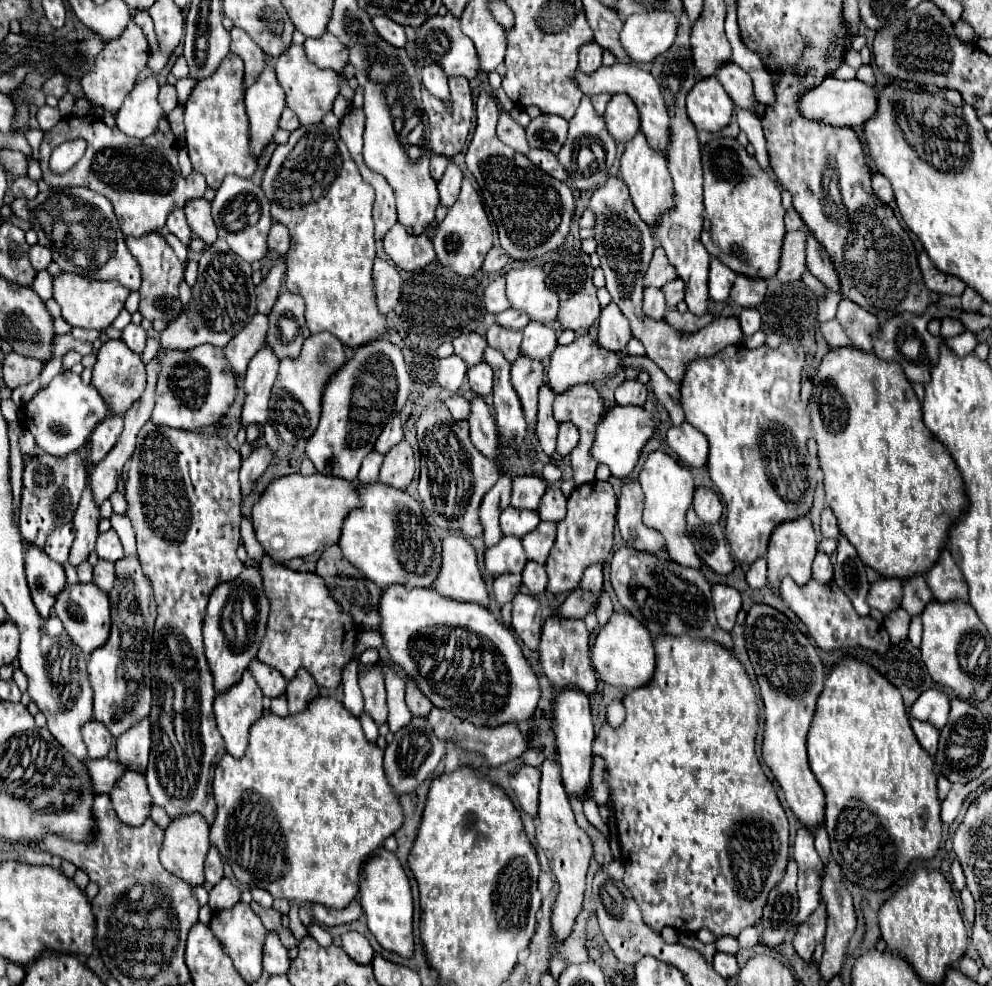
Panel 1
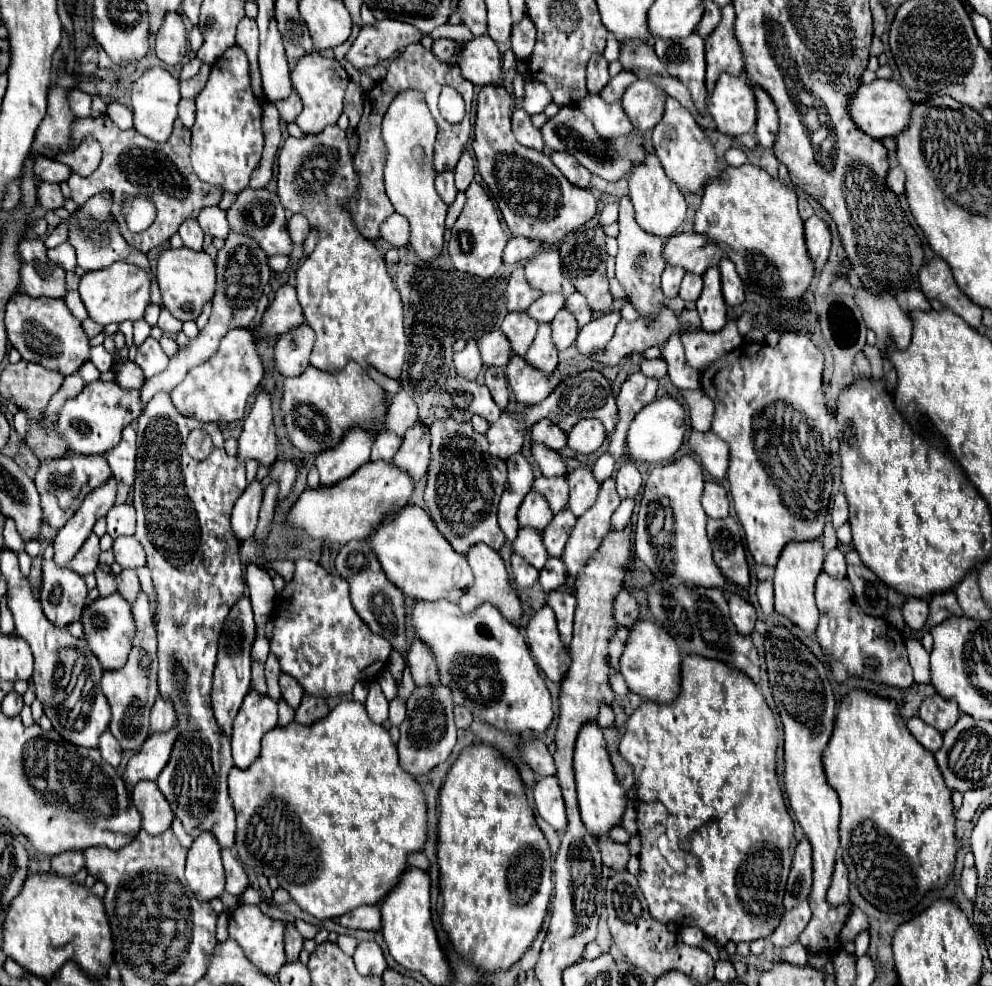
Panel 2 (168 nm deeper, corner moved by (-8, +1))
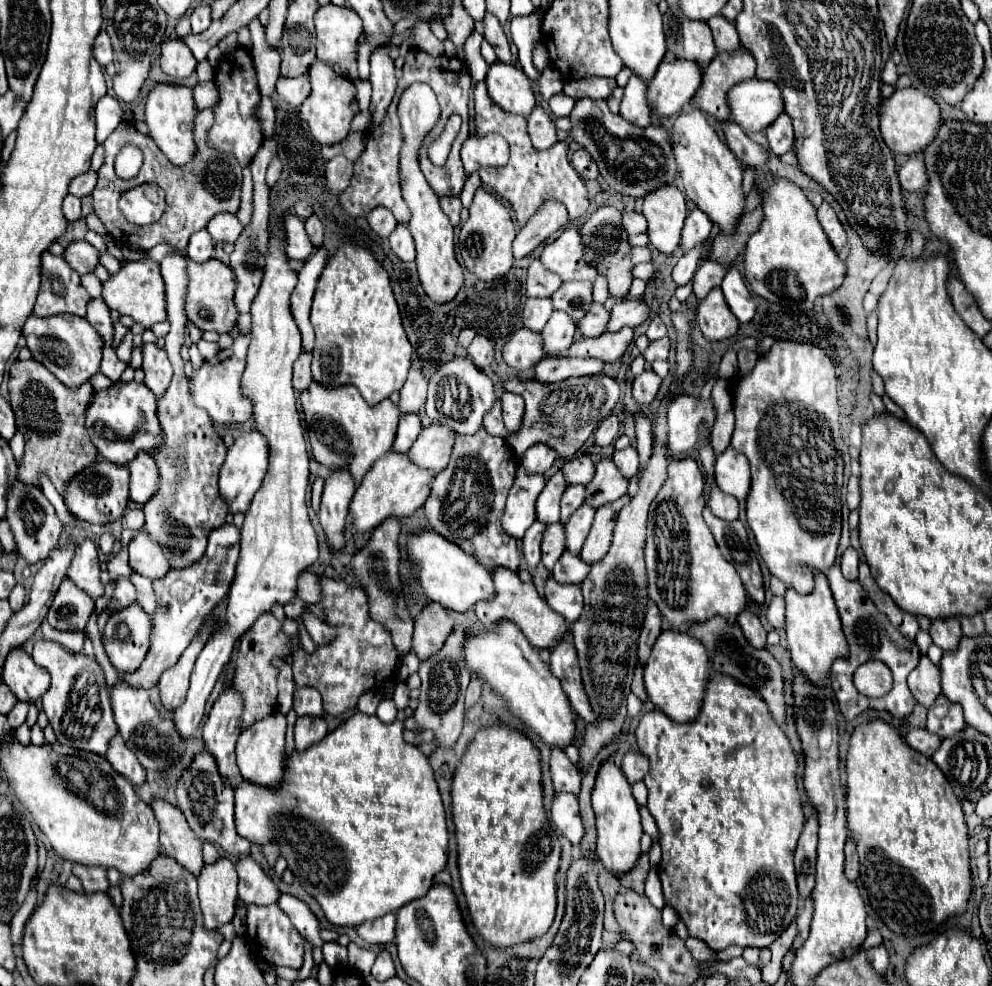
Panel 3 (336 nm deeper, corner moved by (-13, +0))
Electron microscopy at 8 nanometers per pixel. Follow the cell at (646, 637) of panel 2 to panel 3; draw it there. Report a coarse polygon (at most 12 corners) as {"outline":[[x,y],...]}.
{"outline":[[663,630],[643,678],[675,722],[701,710],[711,660],[689,632]]}

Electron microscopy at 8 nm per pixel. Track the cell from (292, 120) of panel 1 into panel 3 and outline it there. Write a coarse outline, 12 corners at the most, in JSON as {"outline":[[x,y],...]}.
{"outline":[[279,76],[277,92],[291,106],[311,92],[307,76]]}

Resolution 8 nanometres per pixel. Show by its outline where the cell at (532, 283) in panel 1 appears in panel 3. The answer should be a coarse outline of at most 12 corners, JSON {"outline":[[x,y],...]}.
{"outline":[[571,226],[541,252],[543,266],[567,280],[597,276]]}

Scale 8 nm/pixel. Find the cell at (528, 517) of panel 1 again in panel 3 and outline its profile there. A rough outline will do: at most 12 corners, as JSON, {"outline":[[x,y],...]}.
{"outline":[[563,472],[547,480],[537,500],[539,522],[559,522],[567,480]]}

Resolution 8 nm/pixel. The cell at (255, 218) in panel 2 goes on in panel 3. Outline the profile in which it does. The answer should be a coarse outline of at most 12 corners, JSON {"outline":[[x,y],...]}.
{"outline":[[285,214],[287,254],[307,260],[315,246],[301,218]]}

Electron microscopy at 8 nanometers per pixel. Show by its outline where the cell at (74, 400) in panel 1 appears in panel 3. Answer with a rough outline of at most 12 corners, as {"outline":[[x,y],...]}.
{"outline":[[143,382],[95,392],[85,432],[129,464],[163,446],[157,398]]}

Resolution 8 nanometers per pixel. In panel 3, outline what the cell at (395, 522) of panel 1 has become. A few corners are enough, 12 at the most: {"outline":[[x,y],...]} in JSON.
{"outline":[[429,528],[407,538],[427,598],[469,612],[491,572]]}

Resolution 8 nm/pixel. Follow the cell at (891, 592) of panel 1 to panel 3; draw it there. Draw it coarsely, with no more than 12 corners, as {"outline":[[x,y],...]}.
{"outline":[[959,618],[933,620],[933,644],[955,652],[963,638]]}

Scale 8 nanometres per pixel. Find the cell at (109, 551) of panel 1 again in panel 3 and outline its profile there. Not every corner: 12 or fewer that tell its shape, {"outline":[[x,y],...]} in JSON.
{"outline":[[145,532],[129,542],[129,564],[141,576],[163,578],[171,562]]}

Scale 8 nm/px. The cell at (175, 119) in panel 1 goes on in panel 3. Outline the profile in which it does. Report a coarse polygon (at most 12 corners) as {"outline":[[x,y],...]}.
{"outline":[[215,78],[199,82],[195,104],[199,110],[213,108],[219,102]]}

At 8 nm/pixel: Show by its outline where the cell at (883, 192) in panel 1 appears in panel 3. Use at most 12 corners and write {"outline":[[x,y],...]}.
{"outline":[[923,156],[909,158],[899,170],[905,192],[927,186]]}

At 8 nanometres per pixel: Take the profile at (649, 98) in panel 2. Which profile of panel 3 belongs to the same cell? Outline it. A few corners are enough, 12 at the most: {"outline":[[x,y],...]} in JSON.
{"outline":[[693,60],[661,62],[647,86],[661,116],[679,112],[703,82]]}

